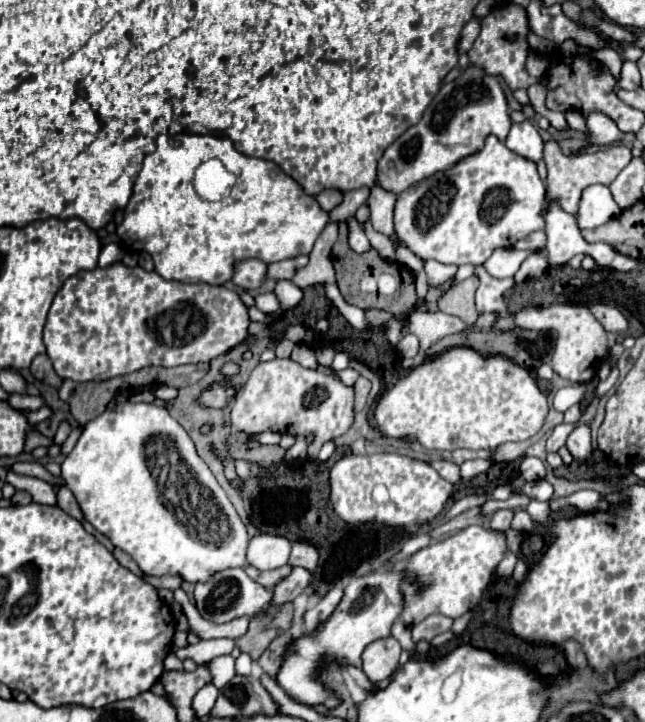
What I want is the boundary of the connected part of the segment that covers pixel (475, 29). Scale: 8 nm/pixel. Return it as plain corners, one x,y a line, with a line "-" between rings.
472,18
472,20
464,26
464,30
462,30
462,40
460,40
460,44
458,44
460,52
468,52
468,50
472,48
474,40
476,40
478,34
480,34
480,22
482,22
482,18

